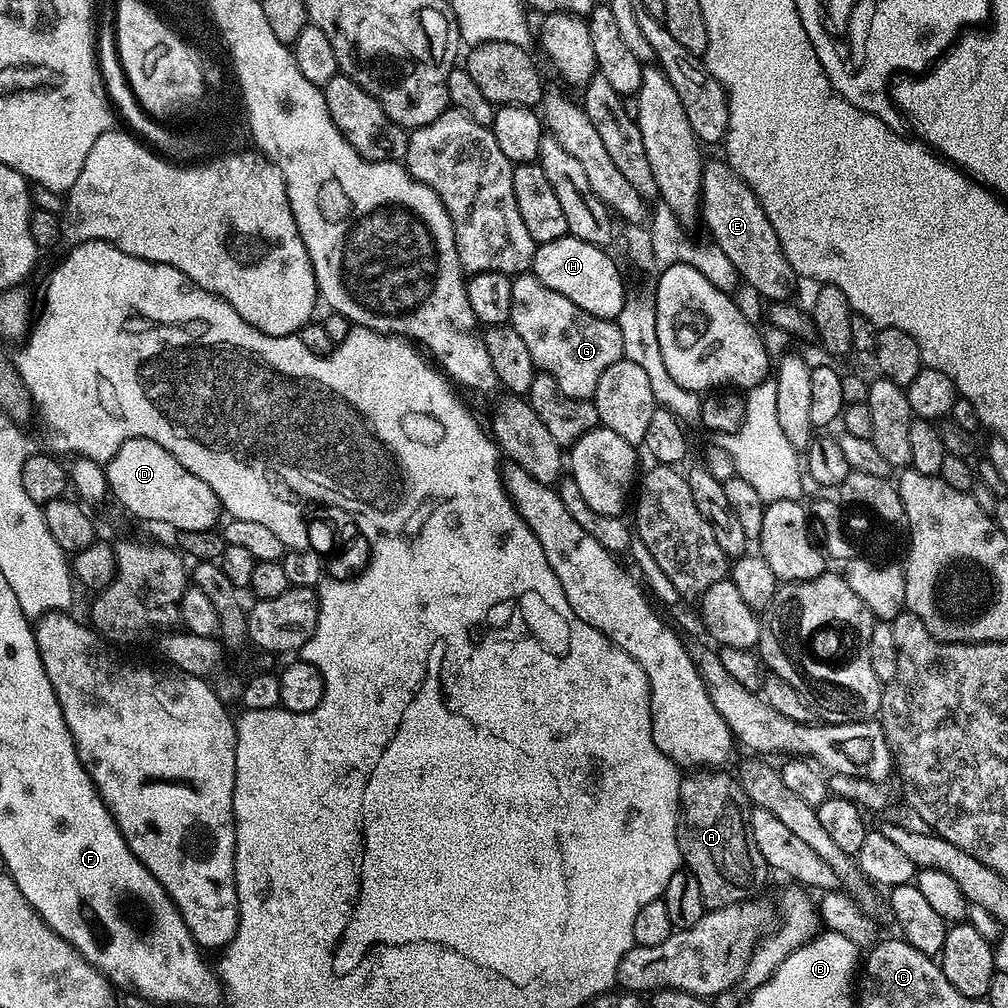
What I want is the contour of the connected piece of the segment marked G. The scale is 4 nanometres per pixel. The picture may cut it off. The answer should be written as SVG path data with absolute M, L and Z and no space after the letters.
M521 274L512 277L512 289L510 290L510 318L508 323L518 334L522 334L522 342L530 349L530 358L534 358L537 369L541 372L549 372L558 382L562 394L570 394L570 398L582 398L592 400L596 394L598 378L614 362L624 359L622 350L622 334L615 320L603 320L594 314L586 314L570 298L562 298L558 290L550 290L550 286L542 286L538 277L531 274Z

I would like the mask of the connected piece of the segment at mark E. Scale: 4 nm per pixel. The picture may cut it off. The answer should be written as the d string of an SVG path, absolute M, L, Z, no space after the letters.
M709 159L704 165L700 210L702 224L712 235L709 236L711 243L718 245L726 253L726 258L734 262L734 270L738 270L741 281L749 284L758 295L765 296L768 302L787 301L792 287L798 283L796 272L790 266L778 242L778 234L774 234L774 226L770 226L770 218L766 218L758 198L723 159Z

